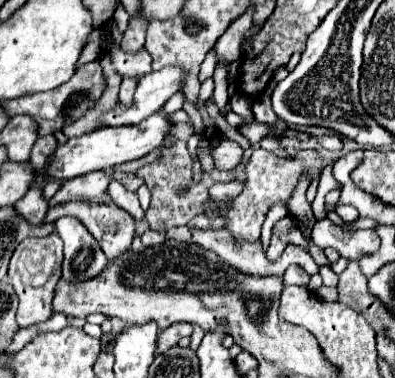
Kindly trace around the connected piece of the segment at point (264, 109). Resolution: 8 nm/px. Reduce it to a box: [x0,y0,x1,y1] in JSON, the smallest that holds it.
[254,94,276,124]

